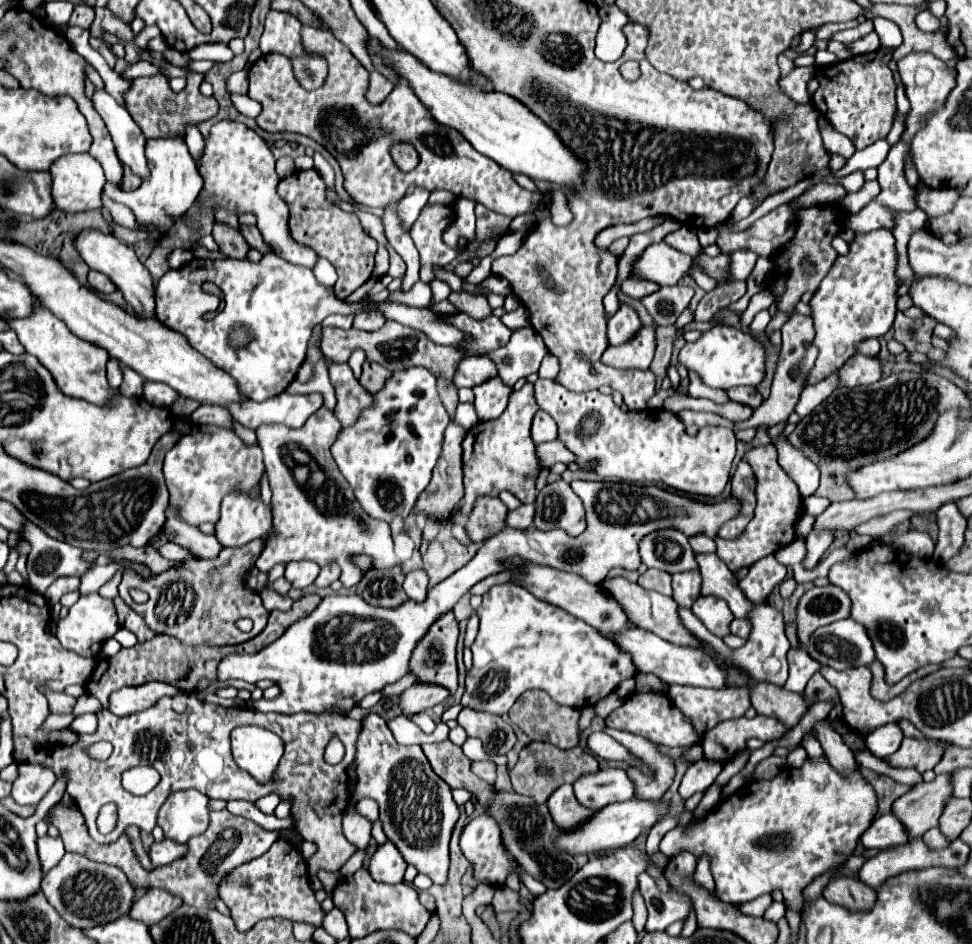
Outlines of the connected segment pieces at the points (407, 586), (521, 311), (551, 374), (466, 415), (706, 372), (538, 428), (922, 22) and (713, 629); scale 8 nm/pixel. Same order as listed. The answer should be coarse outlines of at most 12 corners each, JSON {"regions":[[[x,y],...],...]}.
{"regions":[[[415,570],[405,576],[403,590],[415,602],[427,598],[427,574]],[[525,306],[505,314],[503,320],[515,330],[531,326],[531,312]],[[547,353],[540,365],[540,378],[554,379],[560,370],[558,359]],[[461,402],[457,406],[457,424],[469,430],[477,424],[477,412],[473,402]],[[713,326],[679,364],[711,388],[757,386],[765,348],[741,328]],[[547,412],[533,418],[535,444],[557,440],[557,424]],[[921,10],[915,16],[915,24],[925,32],[935,32],[939,20],[929,12]],[[699,596],[691,610],[711,634],[729,634],[725,600]]]}

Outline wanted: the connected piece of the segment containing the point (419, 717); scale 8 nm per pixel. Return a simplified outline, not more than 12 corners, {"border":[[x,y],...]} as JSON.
{"border":[[425,712],[411,714],[415,722],[425,734],[431,734],[436,728]]}

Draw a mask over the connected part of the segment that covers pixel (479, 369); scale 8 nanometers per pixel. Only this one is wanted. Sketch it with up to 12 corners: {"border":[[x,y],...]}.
{"border":[[469,356],[457,364],[453,384],[471,388],[497,368],[489,358]]}

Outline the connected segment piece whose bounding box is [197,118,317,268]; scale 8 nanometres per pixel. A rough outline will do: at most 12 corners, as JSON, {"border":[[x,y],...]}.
{"border":[[219,120],[197,168],[199,212],[253,212],[277,256],[313,268],[291,236],[275,156],[241,122]]}

